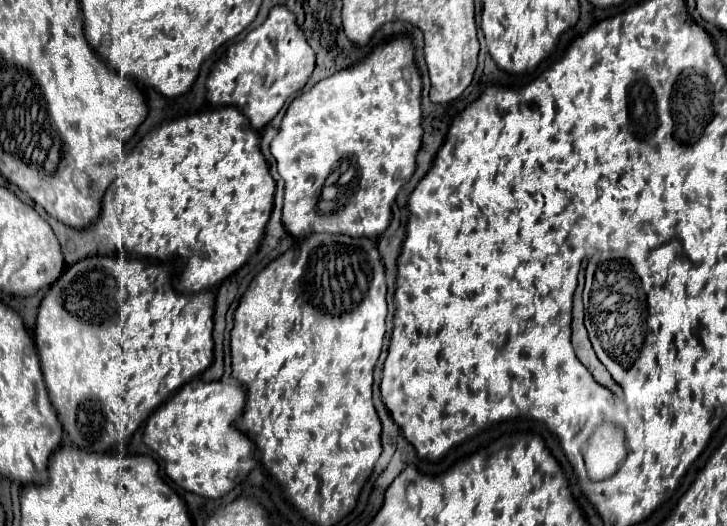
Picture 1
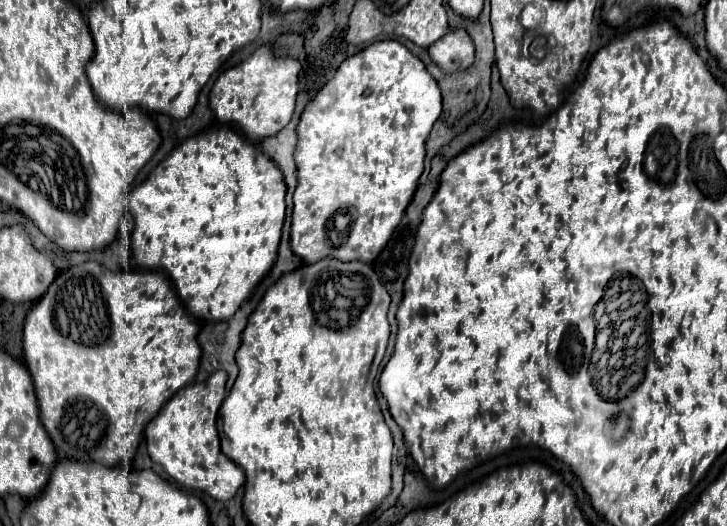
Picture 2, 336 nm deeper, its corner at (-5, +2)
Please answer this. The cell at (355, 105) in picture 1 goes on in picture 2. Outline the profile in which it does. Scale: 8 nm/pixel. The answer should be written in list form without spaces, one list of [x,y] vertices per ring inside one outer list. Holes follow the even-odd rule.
[[[398,41],[375,42],[348,57],[330,83],[304,107],[296,129],[298,147],[294,161],[298,163],[298,187],[294,191],[290,233],[292,251],[306,263],[316,263],[322,257],[372,263],[398,227],[418,187],[418,177],[424,171],[424,145],[440,113],[440,87],[424,63]]]

